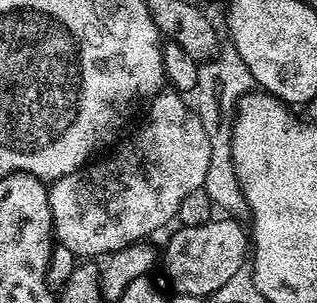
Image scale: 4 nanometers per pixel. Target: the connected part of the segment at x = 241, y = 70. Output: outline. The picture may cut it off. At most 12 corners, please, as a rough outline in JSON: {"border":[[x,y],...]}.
{"border":[[231,47],[199,64],[191,104],[211,143],[203,188],[250,220],[233,166],[233,119],[255,82]]}

